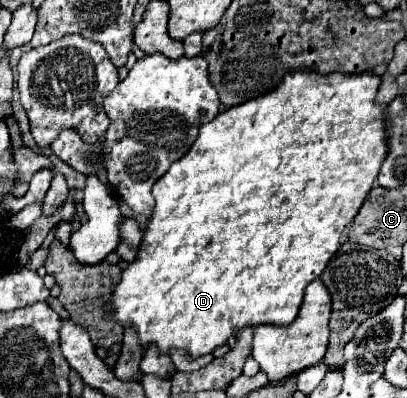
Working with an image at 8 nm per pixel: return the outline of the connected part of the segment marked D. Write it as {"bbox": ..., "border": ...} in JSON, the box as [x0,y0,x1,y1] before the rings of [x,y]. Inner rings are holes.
{"bbox":[111,72,387,358],"border":[[[291,72],[291,76],[287,76],[279,88],[275,88],[275,92],[267,92],[267,96],[247,100],[247,104],[227,108],[215,120],[199,128],[199,136],[183,160],[173,162],[167,174],[155,182],[153,198],[157,200],[157,206],[151,214],[147,232],[143,234],[137,260],[123,270],[121,282],[115,286],[115,292],[111,296],[111,308],[115,310],[113,318],[123,326],[131,322],[137,328],[143,350],[149,344],[157,344],[161,354],[169,354],[171,348],[187,348],[189,354],[197,358],[211,354],[217,346],[223,346],[227,338],[239,334],[245,324],[287,326],[295,320],[307,284],[321,276],[331,256],[339,250],[345,228],[353,222],[363,200],[373,188],[373,182],[377,180],[383,160],[387,158],[387,106],[375,102],[379,84],[381,76],[371,72],[363,72],[363,76],[319,76],[317,72]]]}

